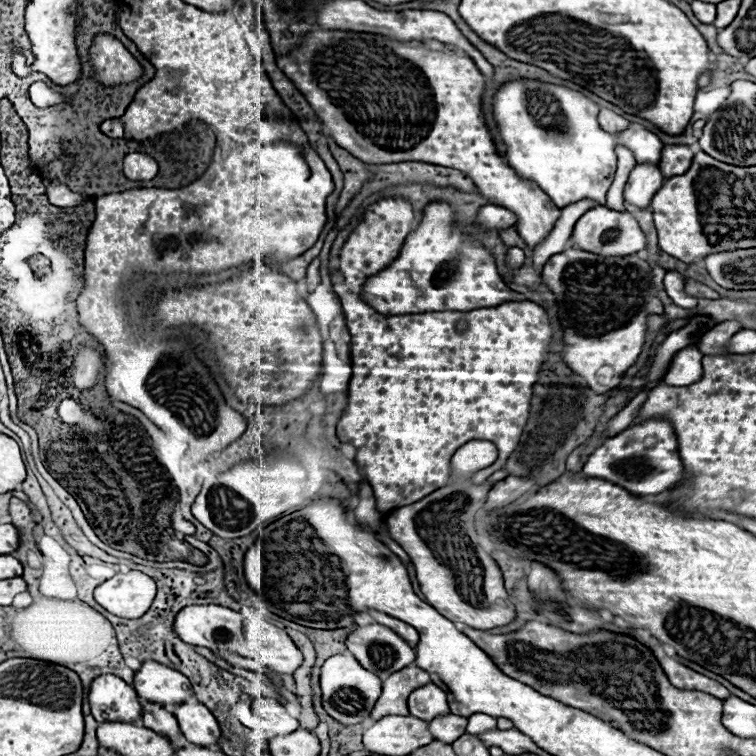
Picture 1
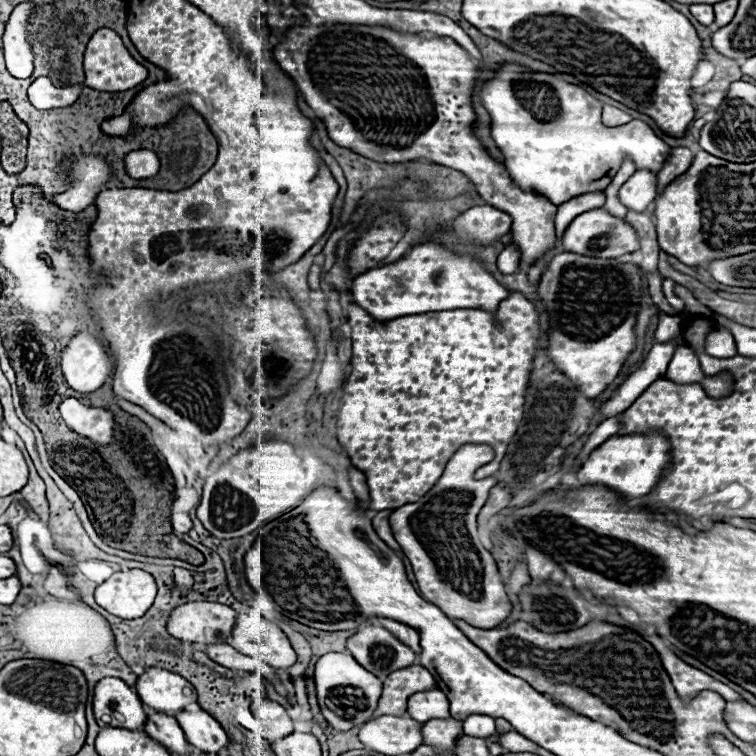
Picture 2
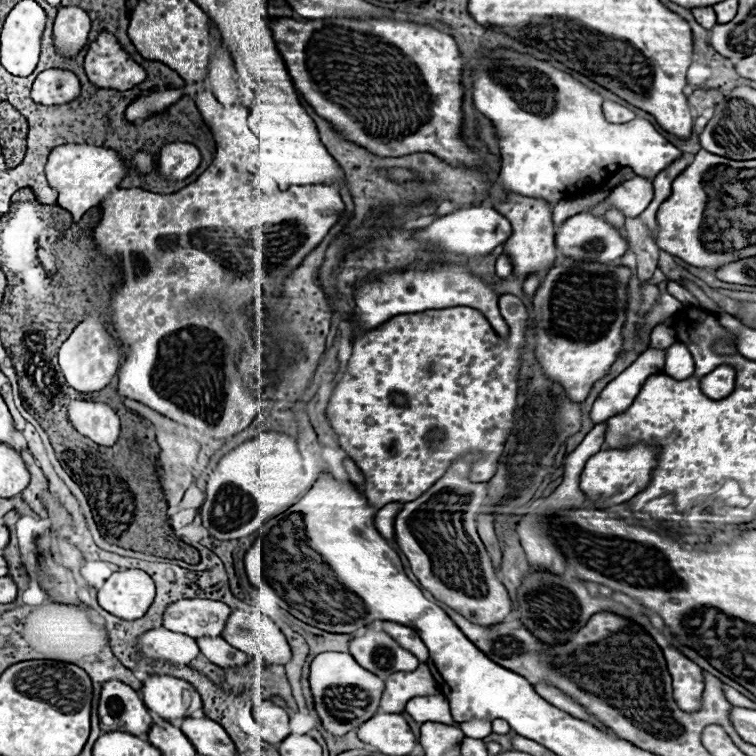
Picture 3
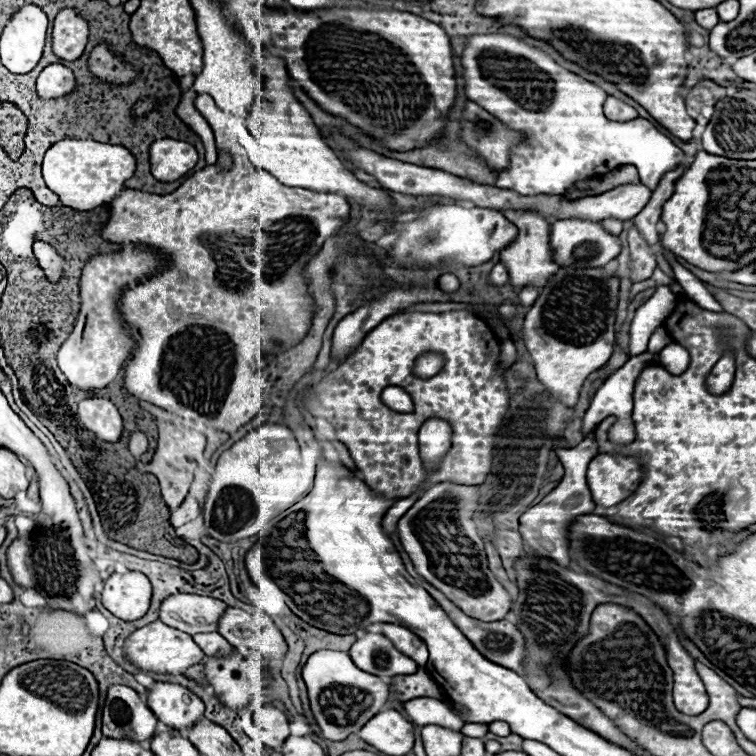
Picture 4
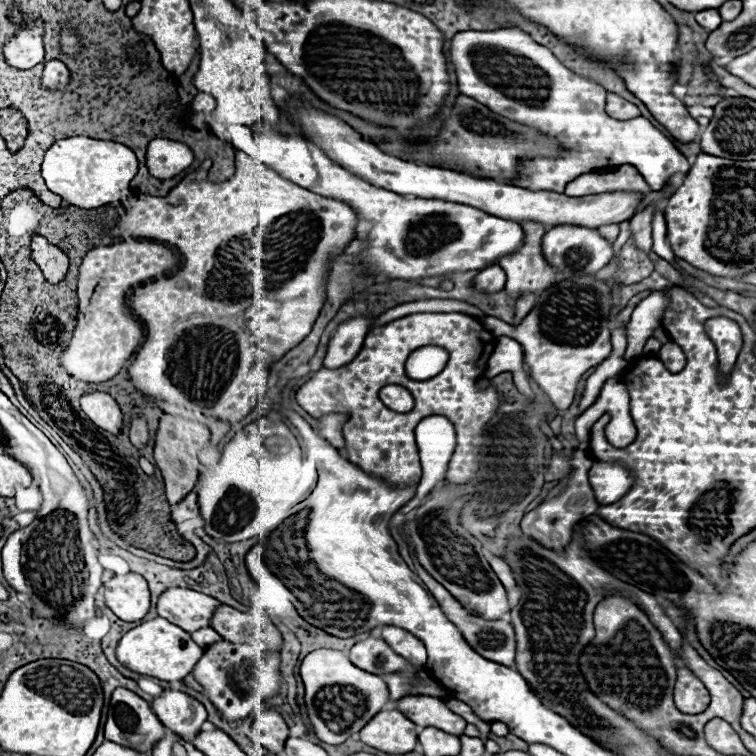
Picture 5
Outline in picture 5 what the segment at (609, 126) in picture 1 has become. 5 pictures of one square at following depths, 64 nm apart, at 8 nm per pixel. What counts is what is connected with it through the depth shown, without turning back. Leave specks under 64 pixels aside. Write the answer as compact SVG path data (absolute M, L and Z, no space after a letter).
M610 92L606 98L606 114L616 120L630 120L630 118L640 116L640 110L634 104L630 104L628 100Z

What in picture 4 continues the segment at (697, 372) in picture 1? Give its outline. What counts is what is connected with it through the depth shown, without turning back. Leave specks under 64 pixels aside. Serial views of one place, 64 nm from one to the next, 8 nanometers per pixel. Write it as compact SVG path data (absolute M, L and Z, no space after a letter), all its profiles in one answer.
M672 342L660 352L660 364L670 372L670 374L684 374L690 366L690 354L684 346Z

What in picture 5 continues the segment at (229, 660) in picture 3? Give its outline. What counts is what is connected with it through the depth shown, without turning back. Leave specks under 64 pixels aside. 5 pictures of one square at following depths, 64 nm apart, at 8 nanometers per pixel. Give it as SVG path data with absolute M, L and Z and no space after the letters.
M204 628L204 630L196 630L196 632L192 632L192 640L194 640L200 648L210 648L212 644L220 642L222 636L216 634L216 630L212 630L212 628Z

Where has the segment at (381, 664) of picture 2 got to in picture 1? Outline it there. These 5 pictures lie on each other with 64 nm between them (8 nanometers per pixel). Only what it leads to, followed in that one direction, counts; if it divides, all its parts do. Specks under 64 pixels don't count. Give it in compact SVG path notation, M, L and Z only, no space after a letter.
M382 624L354 628L346 638L346 646L360 666L378 674L382 680L414 664L416 658L414 648Z

